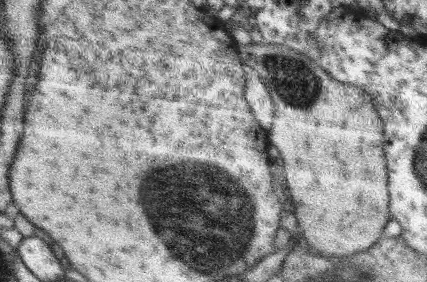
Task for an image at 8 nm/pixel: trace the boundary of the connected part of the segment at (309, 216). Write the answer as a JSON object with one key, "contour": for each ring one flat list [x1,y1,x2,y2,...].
{"contour":[[254,44,246,46,237,46,240,61,244,63,244,67,248,66,259,73,264,85,268,87,269,94,276,105,276,115,274,115,274,123,270,129,270,141,272,145,280,151,282,159,284,159,284,175,286,175,286,183,288,183,288,191,290,197,296,205,296,219,298,227,302,229,300,237,304,237,306,245,309,249,318,250,323,255,330,256,347,256,353,253,366,251,372,247,380,238,386,225,391,221,391,211,389,210,389,192,388,192,388,177,384,145,384,129,382,129,382,121,372,105,372,99,366,95,365,91,360,91,356,86,342,83,337,79,332,79,316,61,308,58,306,53,297,52,295,49,286,47,282,44]]}

